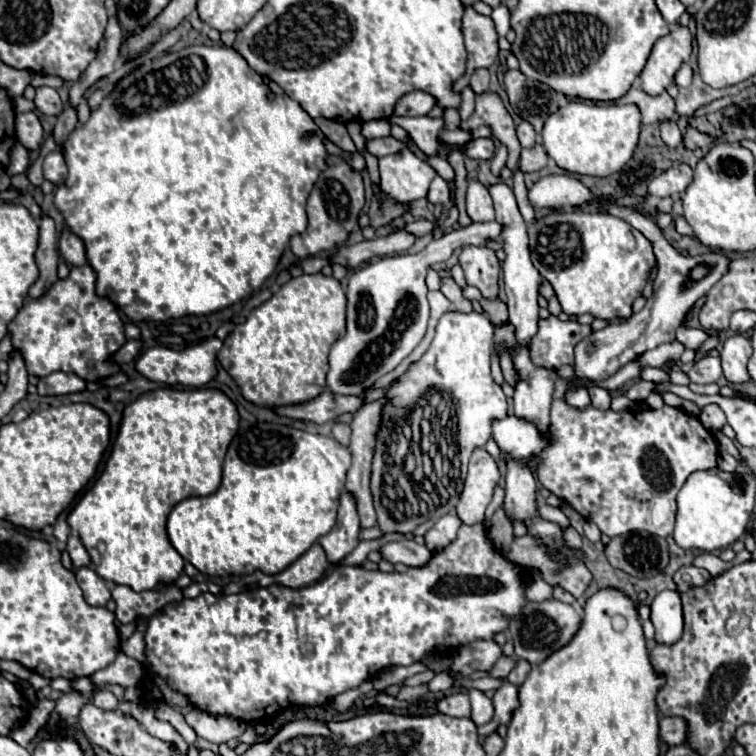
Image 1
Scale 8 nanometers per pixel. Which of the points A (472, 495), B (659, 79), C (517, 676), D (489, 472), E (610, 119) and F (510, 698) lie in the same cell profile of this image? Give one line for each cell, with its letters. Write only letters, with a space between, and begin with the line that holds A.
A D
B
C
E
F

